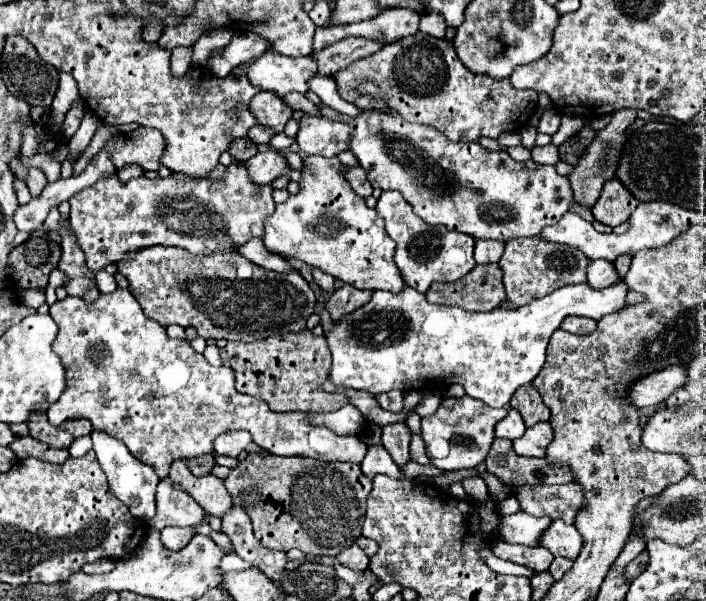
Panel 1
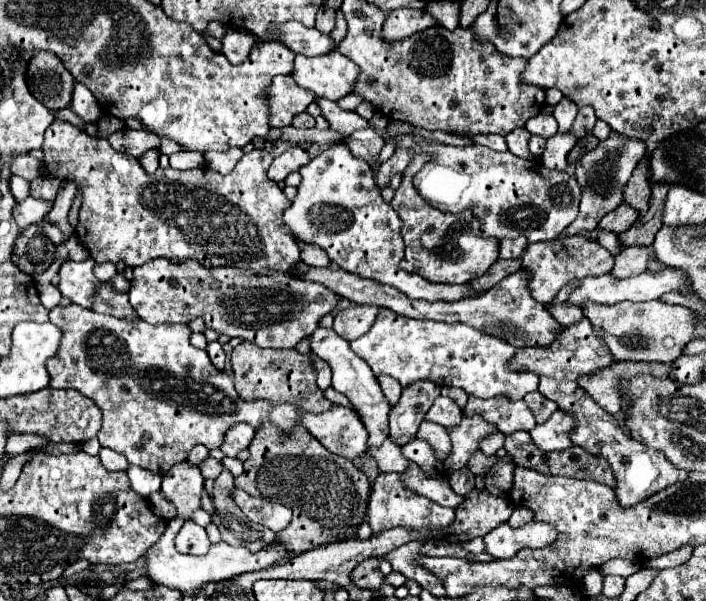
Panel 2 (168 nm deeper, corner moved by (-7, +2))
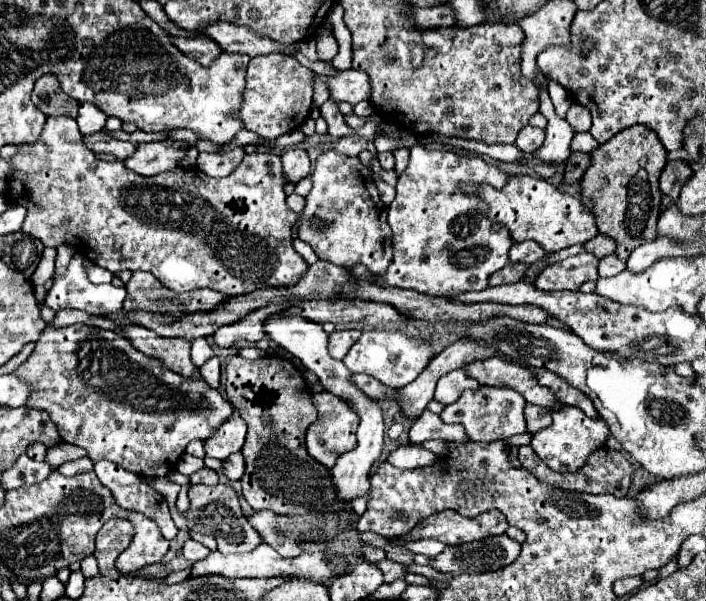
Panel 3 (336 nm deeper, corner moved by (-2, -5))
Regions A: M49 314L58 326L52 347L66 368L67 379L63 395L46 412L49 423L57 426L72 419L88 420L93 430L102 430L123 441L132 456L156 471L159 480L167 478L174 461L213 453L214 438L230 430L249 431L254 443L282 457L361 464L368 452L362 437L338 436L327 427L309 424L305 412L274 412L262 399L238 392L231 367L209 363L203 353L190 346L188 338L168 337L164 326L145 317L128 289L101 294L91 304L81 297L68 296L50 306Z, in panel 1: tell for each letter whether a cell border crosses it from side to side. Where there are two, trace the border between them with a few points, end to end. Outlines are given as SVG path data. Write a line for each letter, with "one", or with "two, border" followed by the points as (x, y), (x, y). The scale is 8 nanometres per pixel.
A: one

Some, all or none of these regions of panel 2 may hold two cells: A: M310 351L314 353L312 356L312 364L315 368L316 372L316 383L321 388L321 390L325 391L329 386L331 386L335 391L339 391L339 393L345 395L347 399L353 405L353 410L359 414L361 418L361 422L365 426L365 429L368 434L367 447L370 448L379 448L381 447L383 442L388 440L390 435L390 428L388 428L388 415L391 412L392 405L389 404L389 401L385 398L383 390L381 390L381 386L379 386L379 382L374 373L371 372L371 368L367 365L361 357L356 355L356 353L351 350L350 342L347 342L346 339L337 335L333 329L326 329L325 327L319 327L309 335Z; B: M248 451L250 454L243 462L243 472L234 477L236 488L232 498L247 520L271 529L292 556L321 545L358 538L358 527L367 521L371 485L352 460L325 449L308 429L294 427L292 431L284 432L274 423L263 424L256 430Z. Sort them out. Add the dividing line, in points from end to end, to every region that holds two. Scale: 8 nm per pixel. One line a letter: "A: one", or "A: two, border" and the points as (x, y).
A: two, border (314, 355), (318, 355), (328, 364), (331, 371), (331, 385)
B: two, border (236, 488), (242, 488), (255, 497), (276, 500), (290, 509), (290, 522), (277, 534)

